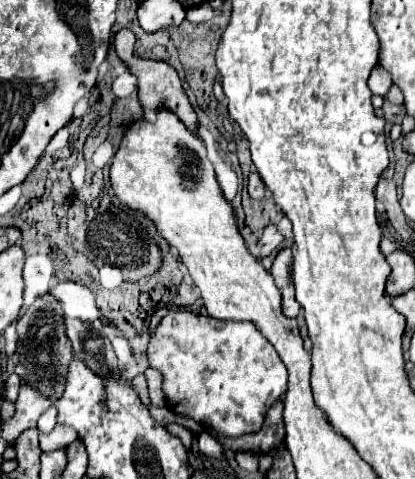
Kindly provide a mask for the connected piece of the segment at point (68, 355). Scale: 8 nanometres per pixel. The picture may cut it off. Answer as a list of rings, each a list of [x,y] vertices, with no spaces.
[[[52,294],[40,296],[24,316],[18,318],[18,360],[26,366],[24,380],[32,384],[40,394],[48,398],[58,398],[64,390],[64,378],[66,368],[72,360],[72,348],[68,344],[66,332],[64,332],[64,312],[58,304],[58,300]]]

